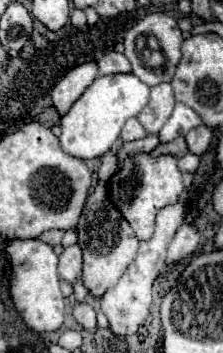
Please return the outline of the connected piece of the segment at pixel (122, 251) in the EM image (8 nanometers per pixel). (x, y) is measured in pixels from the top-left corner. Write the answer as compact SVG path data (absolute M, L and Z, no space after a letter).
M121 139L113 143L113 147L101 157L101 169L99 169L99 183L95 187L95 193L87 199L85 209L81 213L77 233L79 233L79 247L83 251L83 285L93 297L103 297L107 289L111 289L119 277L125 273L127 265L135 259L139 241L133 233L133 229L127 225L127 221L121 217L121 213L107 201L107 177L115 173L117 169L117 151L121 147Z

